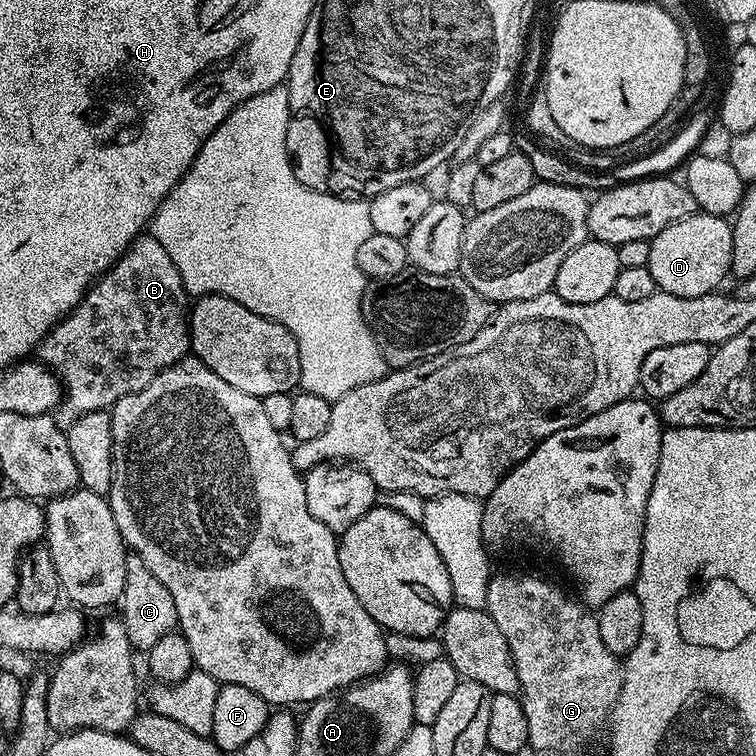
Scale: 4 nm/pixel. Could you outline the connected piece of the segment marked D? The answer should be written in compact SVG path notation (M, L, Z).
M697 214L682 218L682 222L674 222L666 226L650 241L650 262L648 269L654 274L657 289L669 292L678 298L698 298L707 292L717 291L721 287L724 275L729 275L732 267L732 225L723 216Z

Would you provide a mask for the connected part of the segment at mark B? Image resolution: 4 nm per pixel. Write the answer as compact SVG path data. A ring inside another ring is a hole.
M141 234L123 252L118 263L108 269L91 288L70 315L59 320L42 338L38 349L39 363L60 377L62 399L54 415L61 426L73 424L82 414L111 409L124 396L133 396L162 370L174 366L189 355L192 336L188 332L190 297L182 286L178 266L166 254L162 242L150 234Z

